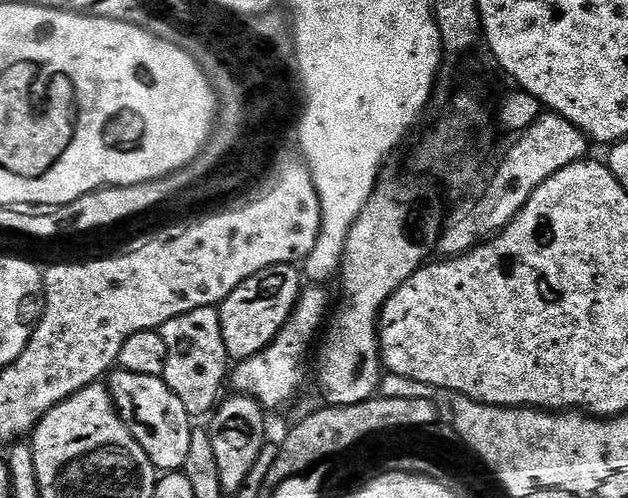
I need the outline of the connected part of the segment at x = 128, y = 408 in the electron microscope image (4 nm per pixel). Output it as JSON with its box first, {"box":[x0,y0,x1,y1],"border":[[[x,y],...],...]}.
{"box":[105,368,193,472],"border":[[[115,368],[110,371],[105,385],[119,419],[125,428],[129,428],[133,440],[141,444],[152,467],[159,472],[182,471],[187,465],[193,418],[188,414],[185,404],[181,404],[181,400],[169,392],[162,377],[140,376],[137,372]]]}

